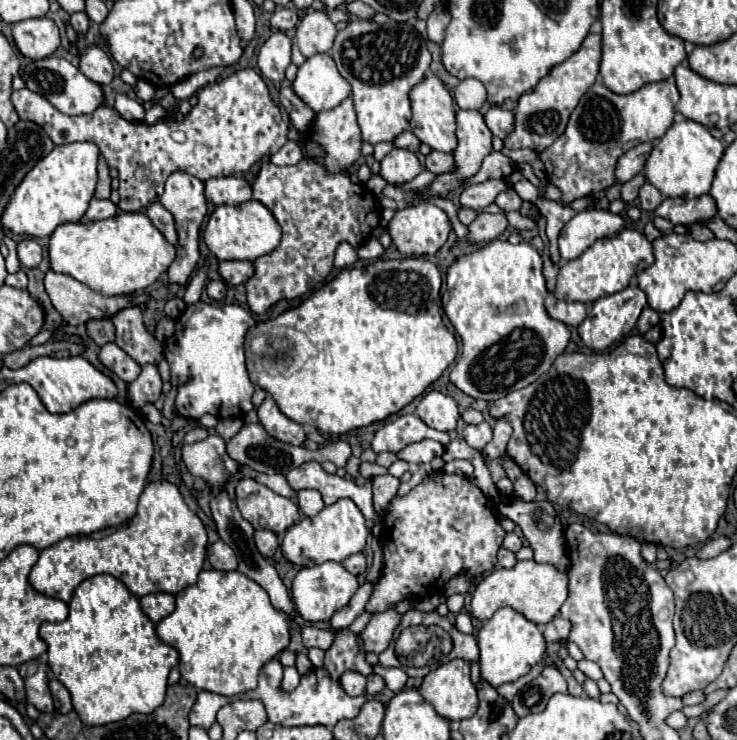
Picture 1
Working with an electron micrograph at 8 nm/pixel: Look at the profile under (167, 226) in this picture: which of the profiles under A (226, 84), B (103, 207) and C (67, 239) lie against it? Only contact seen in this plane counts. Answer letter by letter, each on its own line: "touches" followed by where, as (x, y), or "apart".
A: touches (149, 203)
B: apart
C: touches (158, 230)

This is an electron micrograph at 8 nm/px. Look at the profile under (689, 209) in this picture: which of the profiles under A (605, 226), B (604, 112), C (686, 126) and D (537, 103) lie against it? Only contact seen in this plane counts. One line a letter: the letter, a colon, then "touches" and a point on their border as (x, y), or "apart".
A: apart
B: apart
C: touches (686, 197)
D: apart

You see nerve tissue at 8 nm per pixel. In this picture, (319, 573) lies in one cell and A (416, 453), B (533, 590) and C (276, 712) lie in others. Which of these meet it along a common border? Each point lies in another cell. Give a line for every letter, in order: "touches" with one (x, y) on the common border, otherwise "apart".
A: apart
B: apart
C: apart

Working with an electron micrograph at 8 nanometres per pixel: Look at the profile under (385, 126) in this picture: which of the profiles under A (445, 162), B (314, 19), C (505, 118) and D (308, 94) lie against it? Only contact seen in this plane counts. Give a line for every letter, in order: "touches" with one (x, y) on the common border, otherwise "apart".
A: apart
B: touches (333, 42)
C: apart
D: touches (340, 73)

